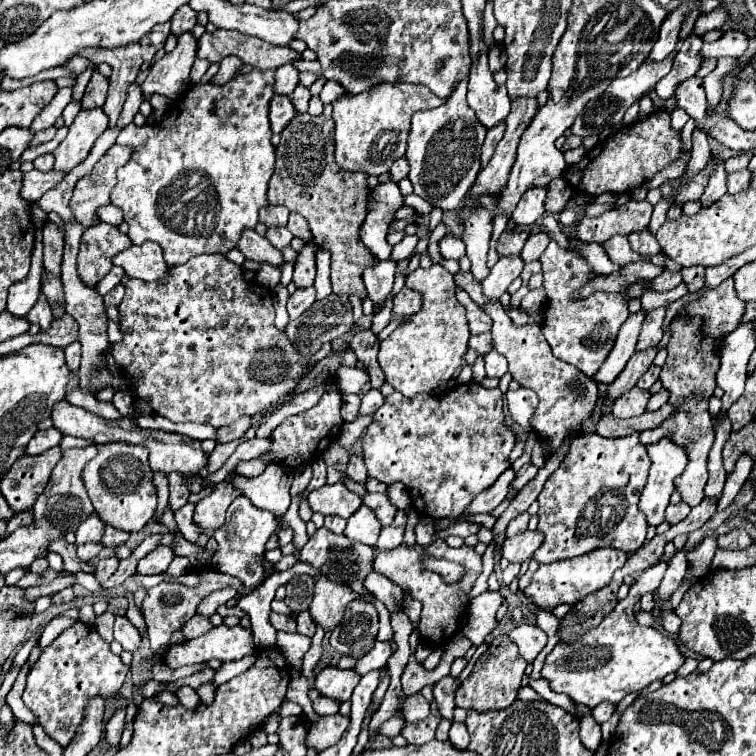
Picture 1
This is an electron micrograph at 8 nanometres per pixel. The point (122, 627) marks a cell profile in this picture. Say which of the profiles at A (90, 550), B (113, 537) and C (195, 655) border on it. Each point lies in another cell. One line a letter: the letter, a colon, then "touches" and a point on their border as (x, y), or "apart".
A: apart
B: apart
C: apart

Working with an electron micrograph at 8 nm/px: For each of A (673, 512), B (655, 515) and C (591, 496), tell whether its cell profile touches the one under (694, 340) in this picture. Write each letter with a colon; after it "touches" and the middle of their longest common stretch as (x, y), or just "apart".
A: touches (686, 503)
B: touches (677, 445)
C: touches (640, 440)

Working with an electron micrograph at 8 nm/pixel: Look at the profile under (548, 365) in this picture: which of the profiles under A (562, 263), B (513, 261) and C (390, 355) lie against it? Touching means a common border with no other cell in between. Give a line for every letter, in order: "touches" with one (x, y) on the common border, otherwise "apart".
A: touches (559, 358)
B: touches (485, 294)
C: touches (453, 280)

